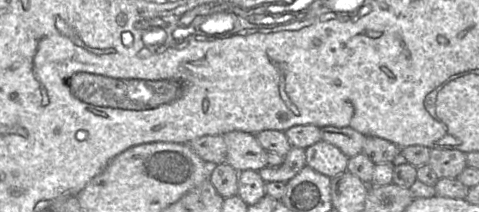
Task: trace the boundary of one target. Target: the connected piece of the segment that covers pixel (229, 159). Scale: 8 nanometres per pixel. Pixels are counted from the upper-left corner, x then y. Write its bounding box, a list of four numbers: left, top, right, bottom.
[222,131,267,171]

